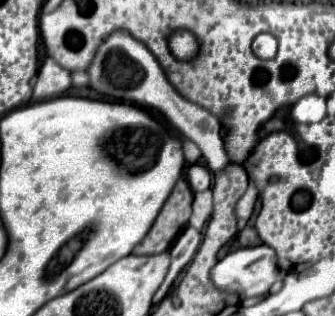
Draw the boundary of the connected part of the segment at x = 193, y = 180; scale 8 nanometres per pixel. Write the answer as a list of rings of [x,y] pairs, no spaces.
[[[190,164],[188,170],[186,170],[186,178],[188,178],[188,184],[194,192],[200,192],[200,190],[208,190],[210,188],[210,172],[200,166],[200,164]]]

